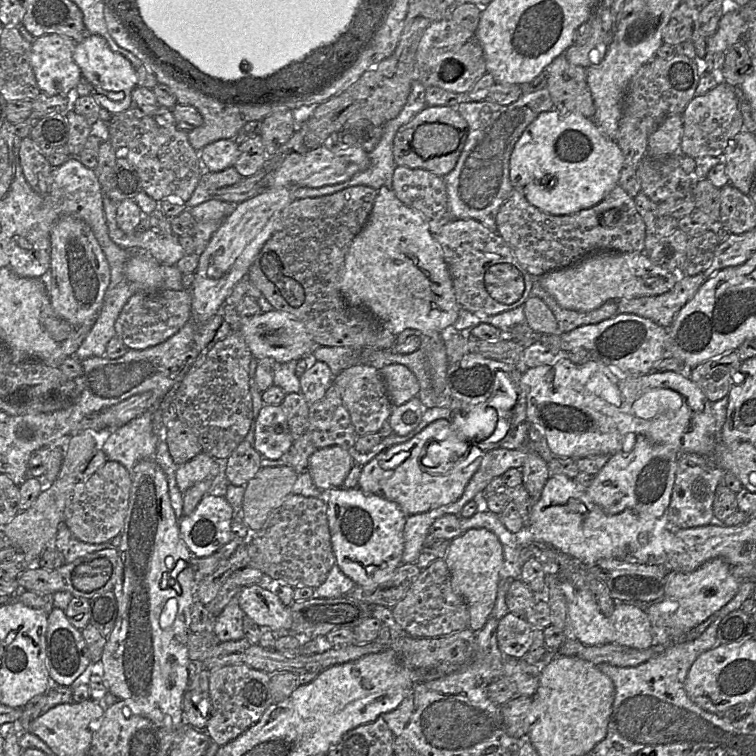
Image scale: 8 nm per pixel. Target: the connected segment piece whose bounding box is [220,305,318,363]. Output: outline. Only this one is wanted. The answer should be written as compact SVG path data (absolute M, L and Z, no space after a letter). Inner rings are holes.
M223 305L220 313L232 330L239 332L244 337L256 359L271 358L280 363L300 360L312 357L313 351L318 346L311 338L305 325L285 312L272 310L252 316L241 316L236 312L235 306Z

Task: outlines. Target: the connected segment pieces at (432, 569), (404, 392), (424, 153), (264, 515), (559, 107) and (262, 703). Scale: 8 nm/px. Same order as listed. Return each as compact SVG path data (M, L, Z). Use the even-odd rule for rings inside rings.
M436 559L422 569L404 597L392 608L392 613L406 635L413 638L440 637L469 628L467 604L453 590L451 575L444 559Z
M390 364L380 369L380 372L393 407L401 406L412 398L417 397L419 382L406 366Z
M424 123L413 134L413 148L423 159L449 154L460 143L459 131L444 123Z
M288 464L264 467L247 483L242 519L250 534L260 531L274 511L292 494L298 475Z
M564 54L556 57L546 68L546 88L554 109L560 114L578 113L593 119L595 106L587 84L586 69L570 64Z
M244 664L227 665L209 671L211 714L206 733L219 747L234 740L258 722L273 703L270 674Z

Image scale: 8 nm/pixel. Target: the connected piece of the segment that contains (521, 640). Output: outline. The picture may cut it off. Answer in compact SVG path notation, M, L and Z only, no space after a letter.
M508 612L498 620L498 648L506 657L524 658L529 650L532 630L525 618Z

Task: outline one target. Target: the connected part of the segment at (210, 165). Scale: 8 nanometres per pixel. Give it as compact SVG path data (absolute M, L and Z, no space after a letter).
M221 140L198 151L204 170L219 172L233 167L239 156L238 145L235 140Z

